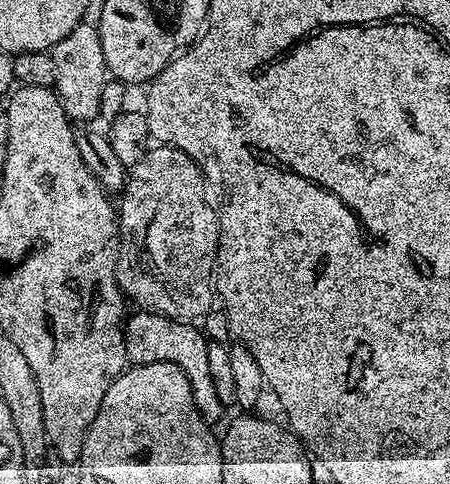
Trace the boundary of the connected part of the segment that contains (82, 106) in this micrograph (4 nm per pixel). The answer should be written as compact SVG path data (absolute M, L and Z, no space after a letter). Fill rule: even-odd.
M90 22L77 25L73 31L65 34L65 38L61 38L61 42L57 42L55 47L50 49L50 54L53 58L53 66L57 70L53 91L58 96L65 114L73 122L98 121L100 119L101 90L105 90L109 79L105 50L101 50L98 27Z

